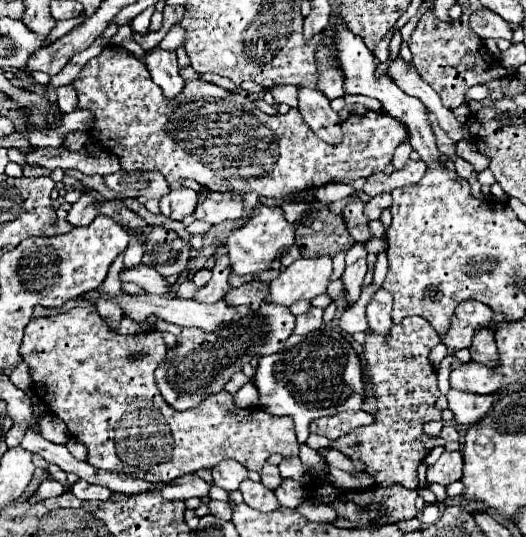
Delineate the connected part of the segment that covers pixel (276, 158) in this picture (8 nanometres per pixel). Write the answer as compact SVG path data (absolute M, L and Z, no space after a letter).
M107 46L101 56L89 60L83 70L77 74L75 82L71 82L77 90L77 108L81 110L89 110L95 118L93 122L93 142L99 142L103 150L111 152L111 154L117 154L119 162L121 162L121 168L123 170L155 170L155 172L161 172L165 176L165 180L171 184L171 182L177 182L177 180L183 180L183 178L191 178L195 182L199 182L203 188L207 190L215 190L215 192L251 192L255 190L257 194L265 196L265 198L281 198L285 194L297 194L301 190L311 190L311 188L319 188L319 186L325 186L337 178L347 178L347 180L357 180L357 178L369 178L373 172L381 172L387 168L387 164L391 162L391 156L393 156L393 150L407 140L407 130L401 122L397 122L395 118L391 118L389 114L385 112L367 112L365 116L349 116L349 120L343 122L343 142L337 144L337 146L329 146L326 142L323 142L316 134L305 124L305 120L301 118L299 110L297 108L291 108L285 116L283 114L277 114L277 116L267 116L263 114L259 108L255 108L255 104L247 98L231 98L231 90L225 90L225 88L219 88L211 82L205 82L205 80L185 80L185 90L181 94L177 94L177 98L173 98L173 102L169 102L163 94L161 94L161 88L151 82L149 78L149 70L145 68L145 64L135 58L133 52L121 48L121 46Z

